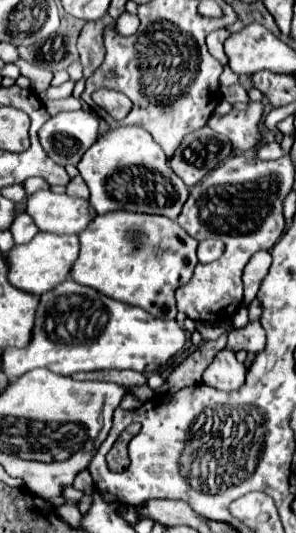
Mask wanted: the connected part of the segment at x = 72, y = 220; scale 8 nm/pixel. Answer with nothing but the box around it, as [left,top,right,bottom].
[26,191,96,235]

